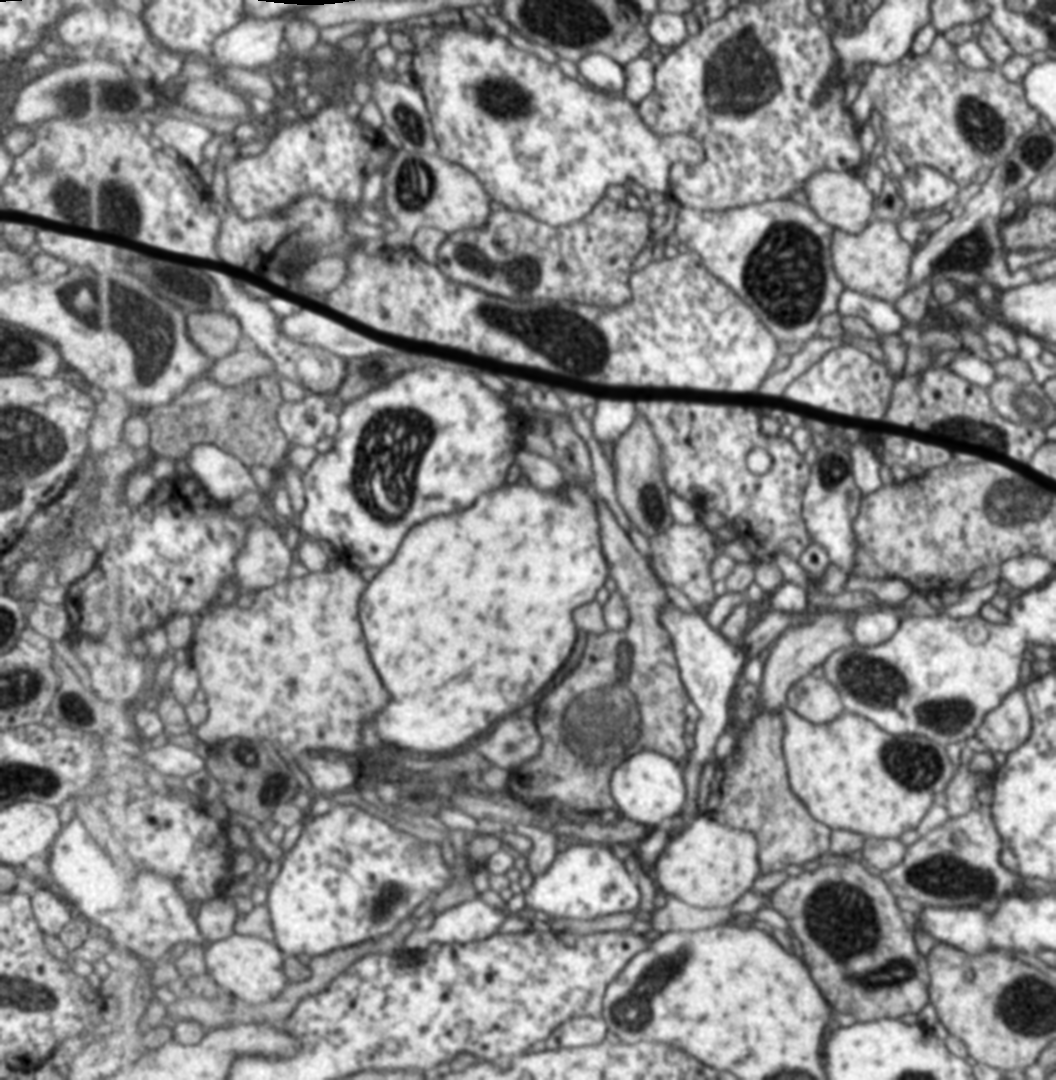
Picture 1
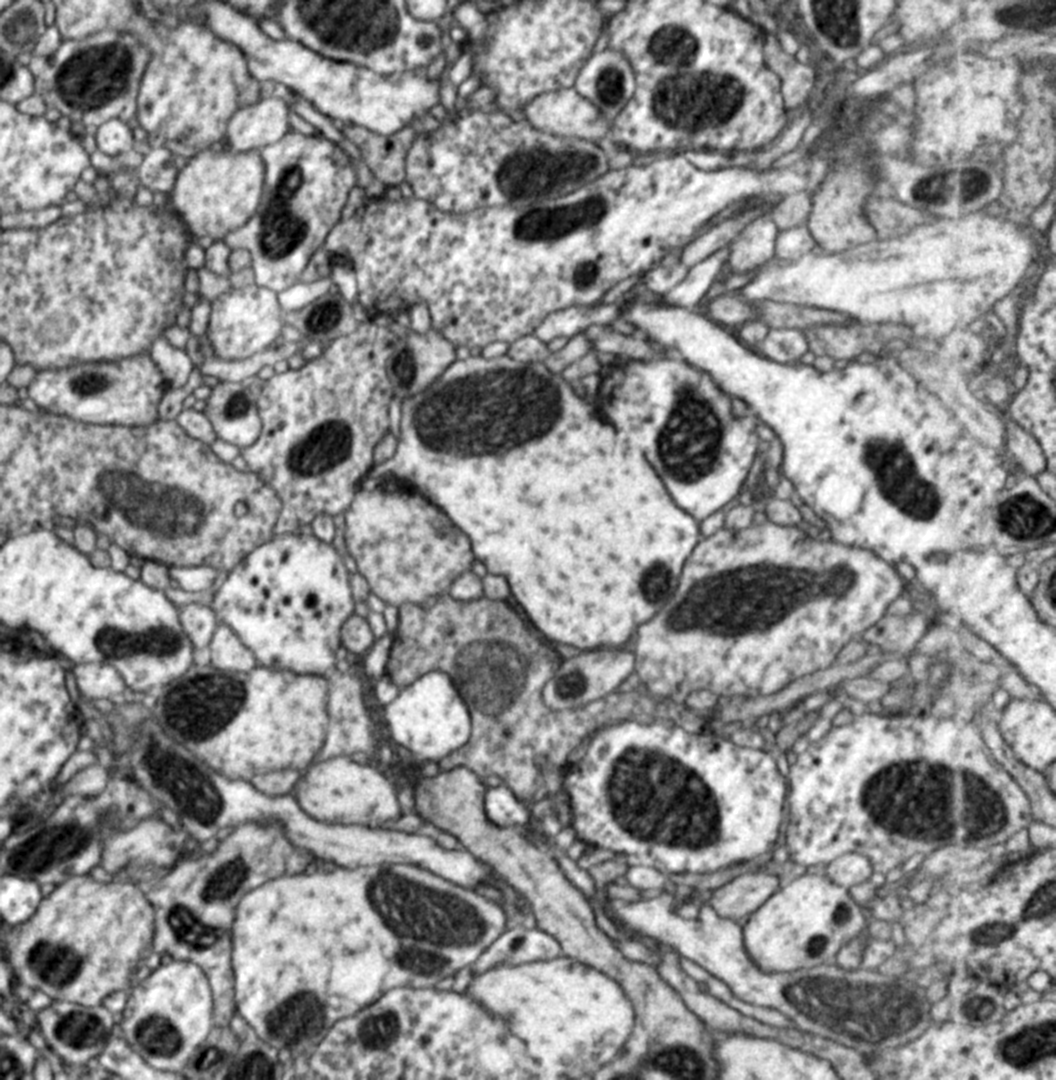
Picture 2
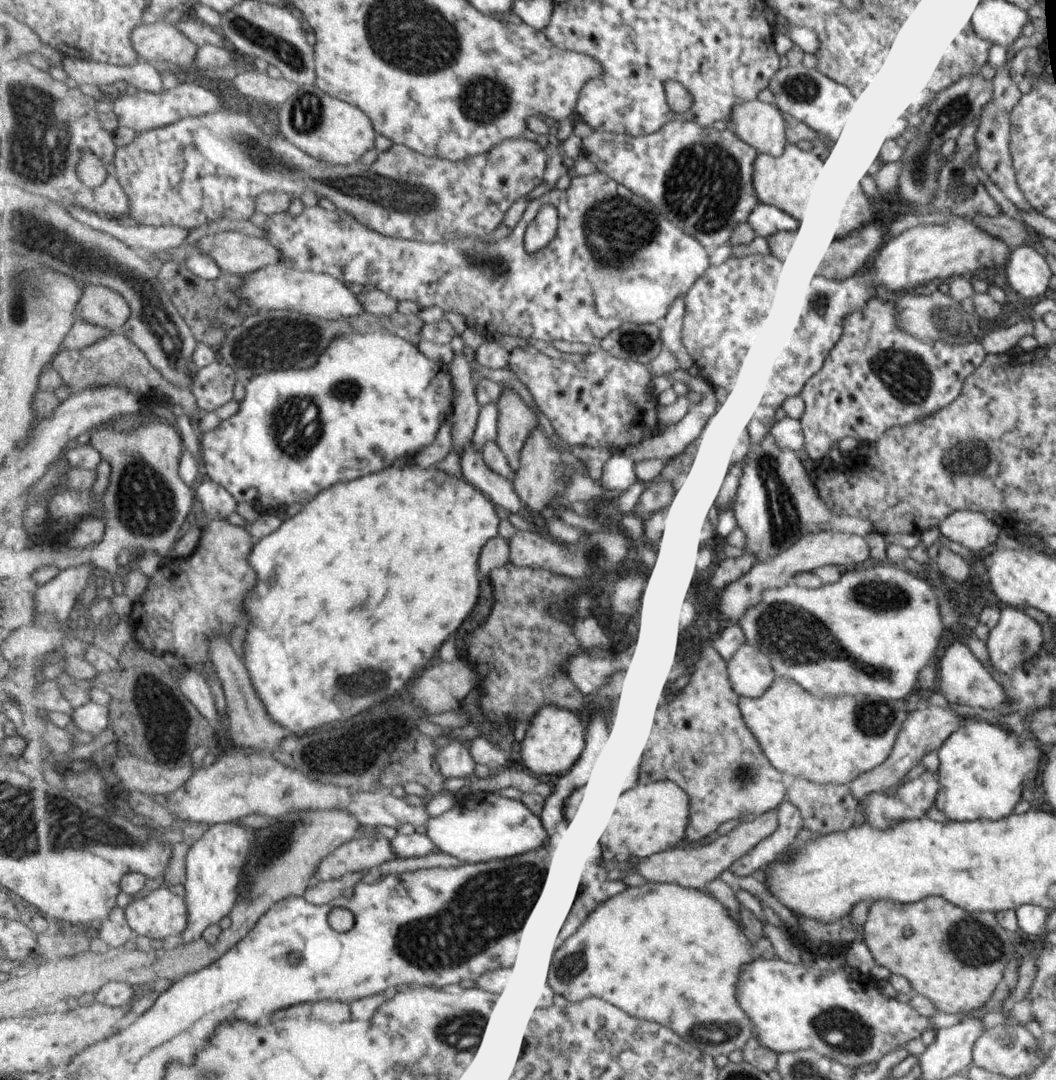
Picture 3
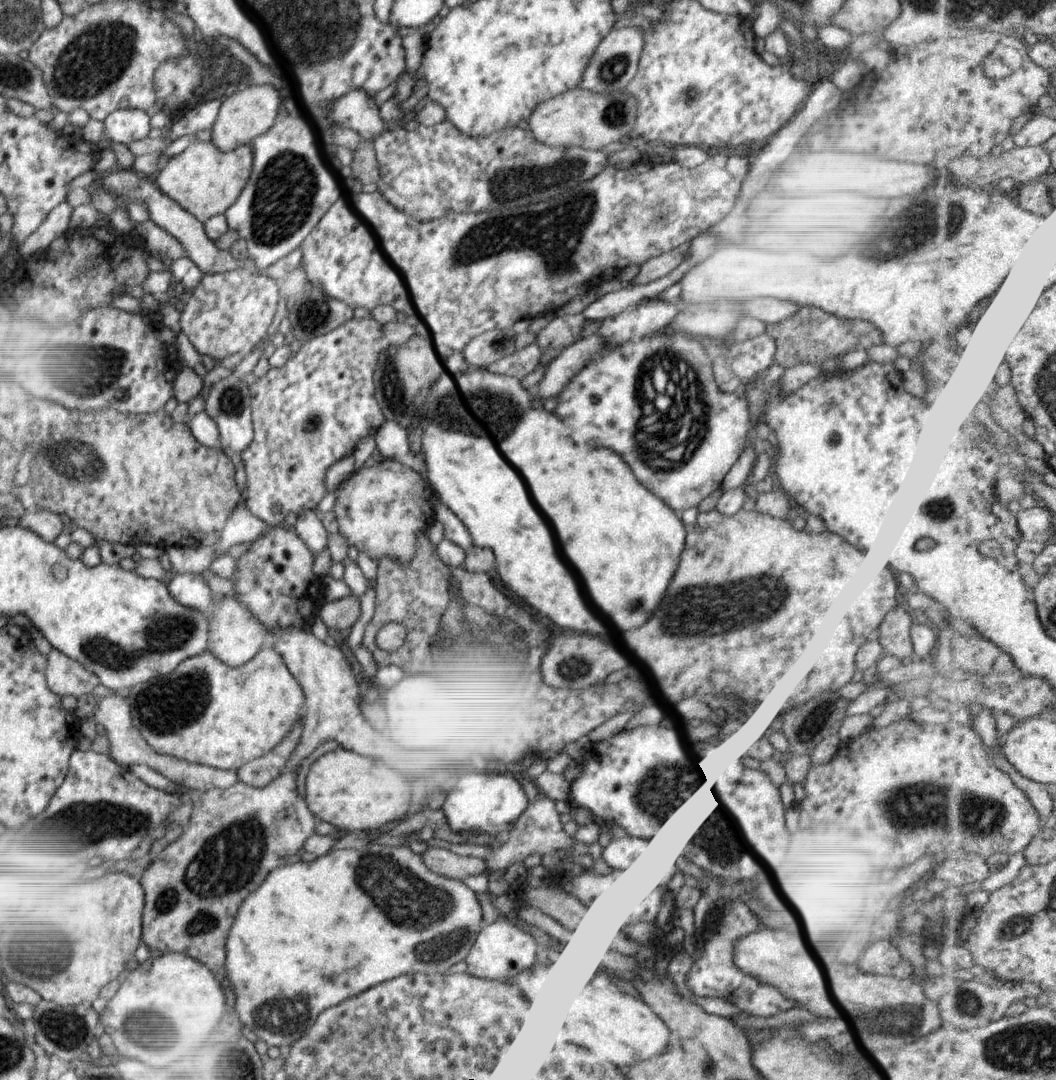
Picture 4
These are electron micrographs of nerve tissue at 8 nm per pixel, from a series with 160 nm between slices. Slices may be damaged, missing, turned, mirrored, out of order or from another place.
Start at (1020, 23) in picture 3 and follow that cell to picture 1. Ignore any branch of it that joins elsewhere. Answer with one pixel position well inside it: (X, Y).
(1051, 89)

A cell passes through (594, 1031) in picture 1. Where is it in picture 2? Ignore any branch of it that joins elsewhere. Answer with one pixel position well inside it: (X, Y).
(514, 946)

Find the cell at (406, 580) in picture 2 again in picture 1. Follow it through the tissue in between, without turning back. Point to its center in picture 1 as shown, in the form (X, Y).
(683, 556)

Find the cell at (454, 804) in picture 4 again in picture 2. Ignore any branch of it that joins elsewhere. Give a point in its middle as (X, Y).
(500, 806)

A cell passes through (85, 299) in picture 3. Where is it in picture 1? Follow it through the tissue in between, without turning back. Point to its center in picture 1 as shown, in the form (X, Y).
(219, 332)

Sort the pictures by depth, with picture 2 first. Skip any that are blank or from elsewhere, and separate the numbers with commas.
2, 4, 1, 3

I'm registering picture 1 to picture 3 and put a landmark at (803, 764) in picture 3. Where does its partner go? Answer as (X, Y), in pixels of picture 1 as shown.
(860, 813)

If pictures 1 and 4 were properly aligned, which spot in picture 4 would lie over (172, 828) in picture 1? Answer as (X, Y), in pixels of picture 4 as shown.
(900, 762)

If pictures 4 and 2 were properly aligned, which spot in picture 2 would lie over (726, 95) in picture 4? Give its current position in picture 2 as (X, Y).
(739, 96)

